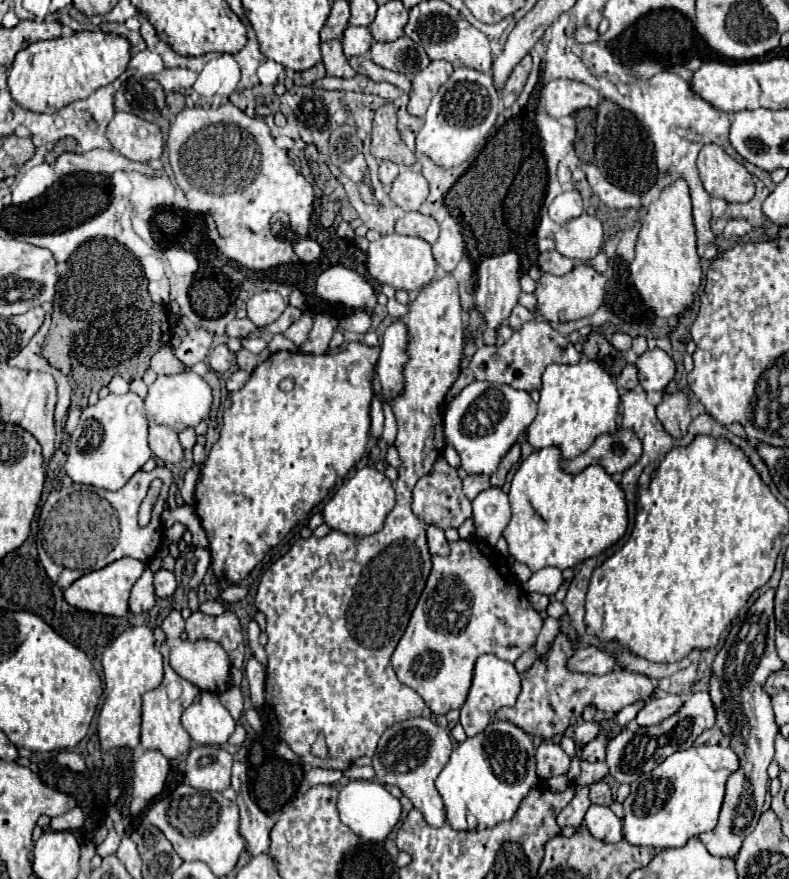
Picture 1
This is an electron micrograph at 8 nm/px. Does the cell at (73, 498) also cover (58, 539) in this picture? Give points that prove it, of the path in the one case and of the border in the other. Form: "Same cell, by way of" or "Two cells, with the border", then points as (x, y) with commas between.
Same cell, by way of (73, 519)

